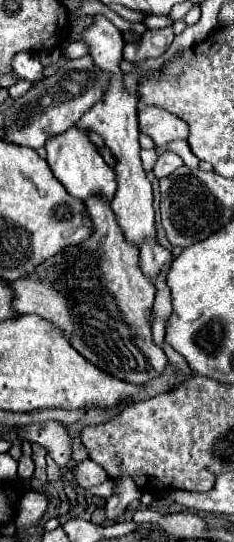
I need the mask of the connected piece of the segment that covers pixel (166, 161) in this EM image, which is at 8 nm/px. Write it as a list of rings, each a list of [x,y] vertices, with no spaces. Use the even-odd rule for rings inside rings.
[[[162,153],[160,157],[158,157],[158,161],[156,161],[156,165],[154,165],[154,175],[158,177],[158,179],[162,179],[162,177],[168,177],[174,169],[178,169],[182,165],[182,159],[176,155],[176,153]]]

